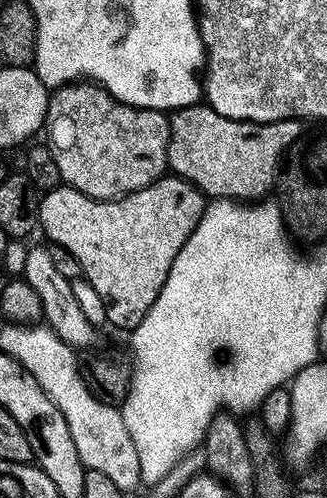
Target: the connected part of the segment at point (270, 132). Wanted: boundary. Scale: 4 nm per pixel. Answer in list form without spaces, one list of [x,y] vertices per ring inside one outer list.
[[[207,103],[188,105],[185,109],[175,110],[168,119],[170,127],[168,169],[175,176],[182,177],[185,181],[195,185],[209,198],[245,203],[255,202],[268,195],[271,189],[273,192],[282,172],[282,162],[286,157],[284,148],[288,145],[288,133],[294,132],[296,125],[295,120],[271,121],[265,125],[259,125],[256,121],[235,121],[218,115],[218,111],[214,111]]]

